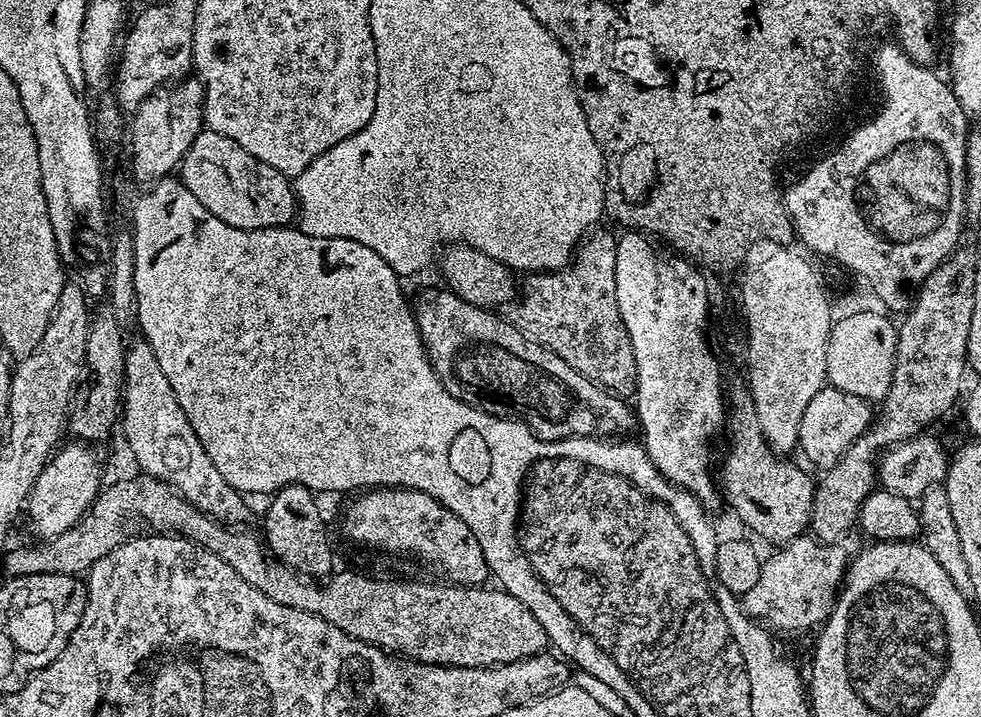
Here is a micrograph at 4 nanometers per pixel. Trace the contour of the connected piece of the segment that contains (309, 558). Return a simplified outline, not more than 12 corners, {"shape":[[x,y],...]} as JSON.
{"shape":[[312,489],[271,497],[262,538],[309,578],[332,575],[328,528]]}

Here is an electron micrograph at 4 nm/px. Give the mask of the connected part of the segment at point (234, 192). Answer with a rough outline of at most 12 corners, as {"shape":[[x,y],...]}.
{"shape":[[201,130],[178,179],[214,218],[283,228],[293,181]]}

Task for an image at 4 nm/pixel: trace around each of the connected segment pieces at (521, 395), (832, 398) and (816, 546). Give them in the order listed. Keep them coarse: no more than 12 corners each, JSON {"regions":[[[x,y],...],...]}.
{"regions":[[[447,287],[414,300],[442,386],[544,440],[624,438],[621,397]],[[825,386],[802,414],[802,452],[834,467],[874,408]],[[805,534],[761,563],[745,614],[777,633],[823,625],[850,563]]]}

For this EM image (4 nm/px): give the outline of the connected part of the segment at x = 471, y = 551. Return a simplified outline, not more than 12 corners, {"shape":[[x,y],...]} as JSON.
{"shape":[[374,488],[344,512],[344,532],[380,552],[480,586],[474,530],[430,494]]}

